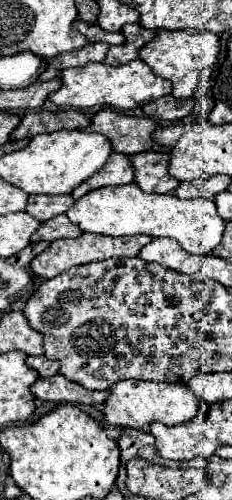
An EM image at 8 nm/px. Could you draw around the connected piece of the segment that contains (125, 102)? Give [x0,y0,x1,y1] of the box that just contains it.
[49,60,171,110]

